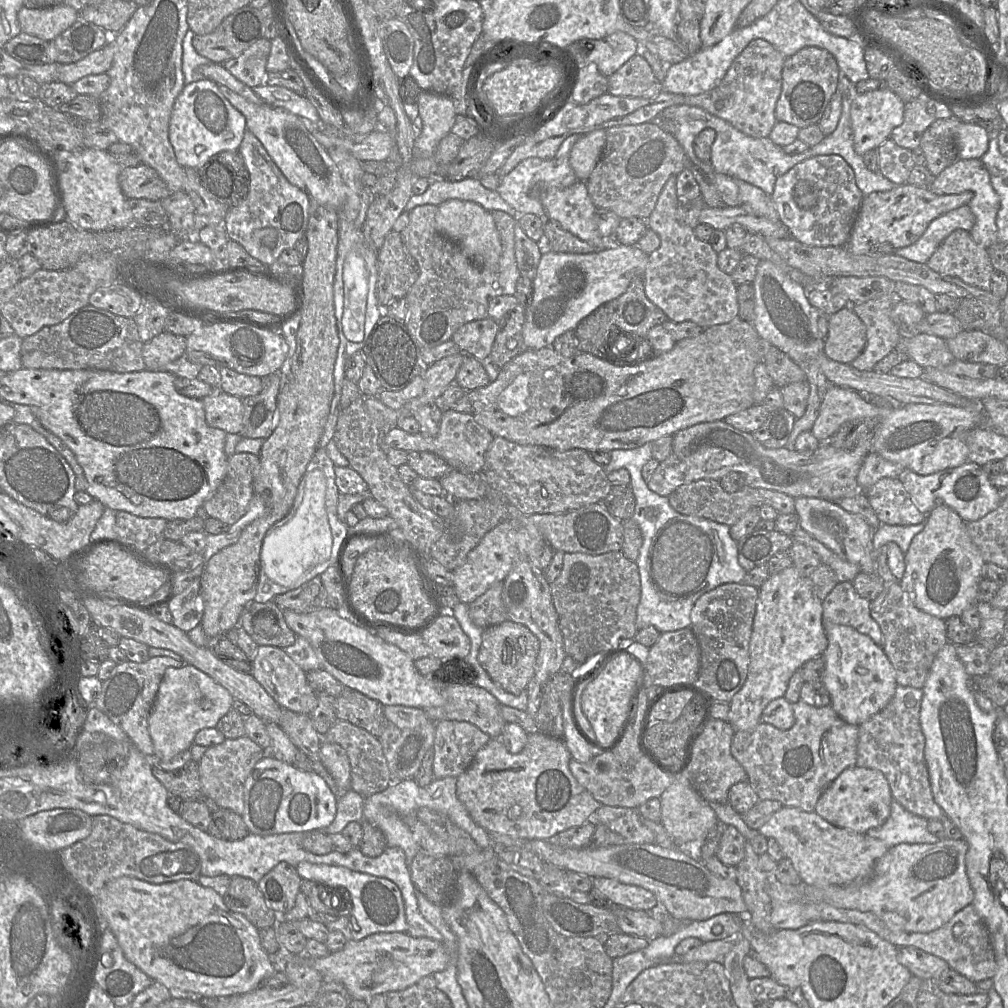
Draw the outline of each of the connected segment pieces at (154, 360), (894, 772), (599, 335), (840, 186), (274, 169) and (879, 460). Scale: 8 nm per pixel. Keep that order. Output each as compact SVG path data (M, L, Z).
M161 332L143 345L142 356L146 366L145 370L161 370L165 365L181 357L186 347L186 337Z
M896 687L888 705L858 726L856 766L881 771L889 783L893 800L907 811L928 820L942 820L943 810L933 798L924 757L925 737L920 725L922 699L922 689Z
M644 277L635 278L621 296L606 302L585 317L576 327L577 352L592 354L598 358L603 347L608 350L610 360L622 356L627 349L626 339L634 339L635 348L642 351L642 360L653 355L653 350L647 340L651 328L668 321L666 314L652 303L645 294Z
M831 154L817 155L793 166L778 177L771 198L780 221L789 230L789 237L808 246L840 247L845 246L850 237L864 195L856 185L855 174L849 164L841 156Z
M248 129L244 133L238 151L249 172L250 185L246 198L239 205L229 208L224 218L224 229L229 240L240 244L250 256L269 267L284 250L294 248L297 241L305 235L310 216L311 199L304 191L292 185L285 178L262 143Z
M870 451L863 459L857 475L860 491L865 491L882 478L897 478L906 468L901 464L886 460L876 452Z

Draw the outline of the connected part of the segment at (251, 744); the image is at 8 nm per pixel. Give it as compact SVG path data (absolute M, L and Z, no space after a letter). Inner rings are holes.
M249 737L225 739L221 744L208 747L199 761L199 777L205 796L220 808L242 815L244 809L244 784L255 764L266 755L266 750Z

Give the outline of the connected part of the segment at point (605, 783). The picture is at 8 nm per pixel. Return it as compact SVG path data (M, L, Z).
M612 751L598 752L589 762L580 763L571 758L569 768L577 782L590 792L602 806L637 809L661 794L675 781L675 775L666 774L647 757L641 756L633 766L623 766Z

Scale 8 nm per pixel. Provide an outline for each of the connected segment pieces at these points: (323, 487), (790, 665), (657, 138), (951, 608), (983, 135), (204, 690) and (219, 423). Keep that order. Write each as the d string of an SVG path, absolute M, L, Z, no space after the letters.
M317 448L298 486L292 505L292 508L298 508L295 515L286 524L270 528L264 537L261 567L271 580L290 590L320 576L331 559L336 558L339 546L347 536L348 526L337 516L339 490L334 467L325 448Z
M792 565L777 574L770 575L759 588L756 613L749 644L750 662L746 681L729 702L728 722L735 731L754 729L761 722L765 707L774 699L784 697L793 673L810 659L822 656L828 647L823 627L823 601L813 593L811 578L804 577Z
M656 122L620 125L606 129L606 144L591 175L586 181L589 196L597 208L610 210L621 219L637 217L646 220L670 176L677 176L687 167L688 158L675 136Z
M939 503L927 514L923 530L914 536L904 558L905 572L899 584L919 610L946 621L952 616L960 616L966 608L976 605L985 561L967 532L967 523L947 505Z
M961 122L956 128L959 159L980 159L988 150L989 139L989 132L984 127Z
M193 665L167 668L148 716L148 731L155 749L155 759L151 760L169 761L180 752L190 749L196 733L201 729L215 728L218 721L232 709L232 702L232 695L223 686Z
M217 390L202 399L206 422L209 426L230 434L240 434L243 427L242 399Z

